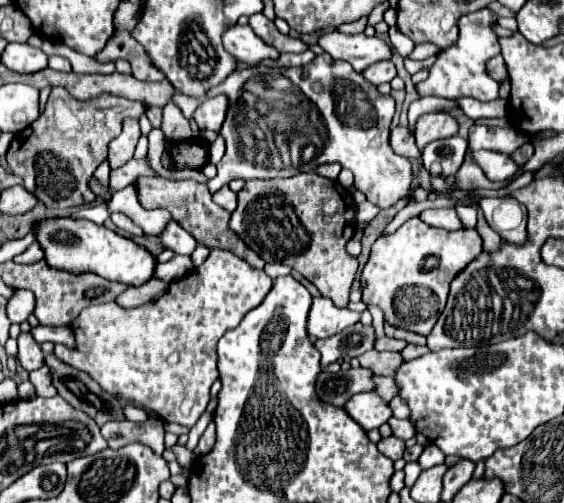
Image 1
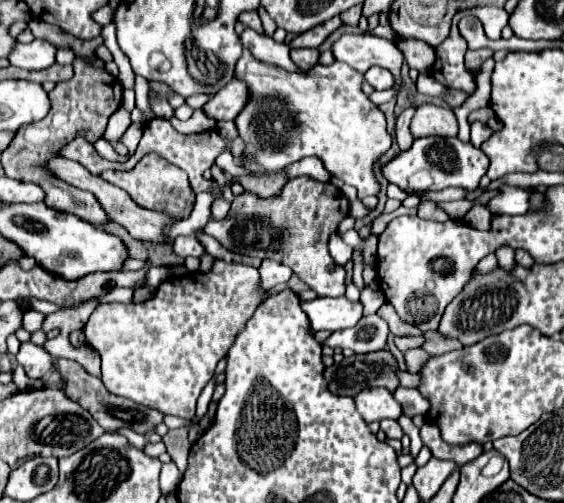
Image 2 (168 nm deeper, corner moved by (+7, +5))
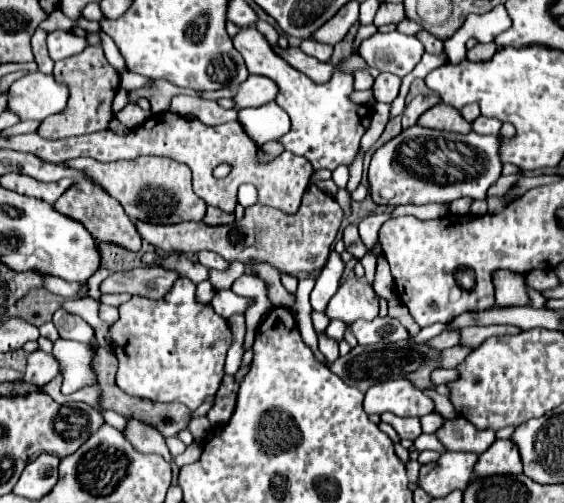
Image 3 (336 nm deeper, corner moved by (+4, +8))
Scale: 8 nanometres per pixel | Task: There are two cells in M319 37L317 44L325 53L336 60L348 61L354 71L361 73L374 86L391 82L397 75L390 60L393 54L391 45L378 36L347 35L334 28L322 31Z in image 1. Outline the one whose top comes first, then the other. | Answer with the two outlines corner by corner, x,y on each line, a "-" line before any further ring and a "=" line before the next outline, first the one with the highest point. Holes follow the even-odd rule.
334,28
322,31
319,37
317,44
325,53
336,60
348,61
358,73
377,61
390,60
393,54
391,45
378,36
347,35
=
391,60
377,61
366,67
361,72
366,81
369,81
374,86
379,86
381,83
391,82
396,74
396,67

